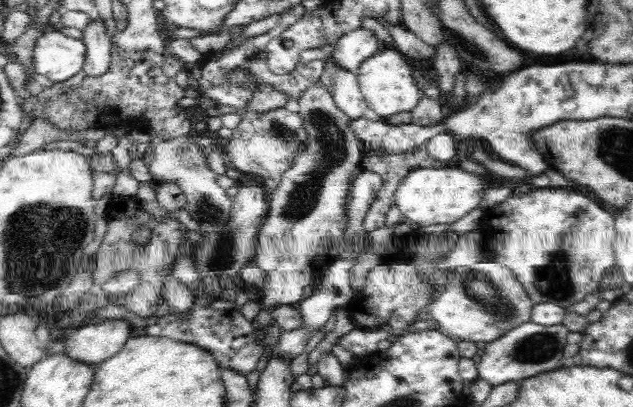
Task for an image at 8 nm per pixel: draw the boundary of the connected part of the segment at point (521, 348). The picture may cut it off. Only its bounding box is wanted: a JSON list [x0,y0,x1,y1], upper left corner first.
[477,321,569,387]

